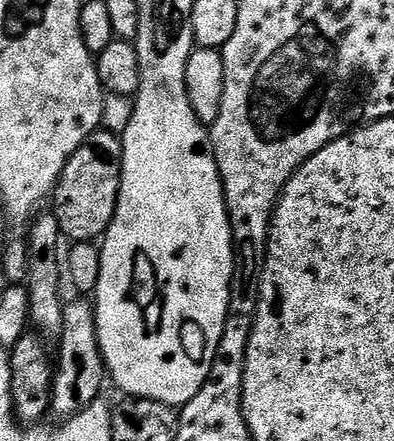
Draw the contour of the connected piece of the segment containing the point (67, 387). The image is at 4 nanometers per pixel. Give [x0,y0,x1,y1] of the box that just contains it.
[51,297,108,421]

